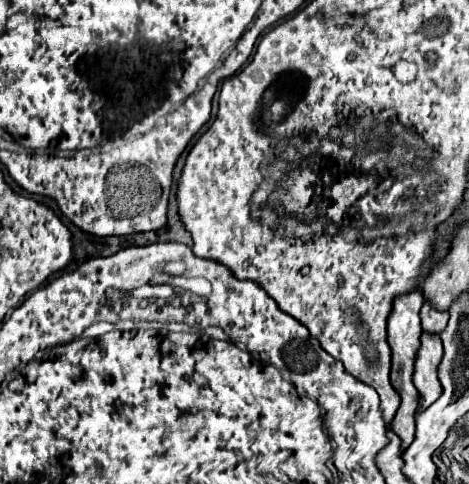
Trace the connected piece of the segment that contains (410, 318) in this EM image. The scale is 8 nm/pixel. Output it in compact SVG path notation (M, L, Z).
M420 289L406 293L406 295L400 295L400 297L396 297L394 309L392 309L390 319L388 319L388 345L392 349L390 383L400 395L400 407L398 407L396 415L390 423L390 429L402 439L402 451L406 451L408 445L414 441L414 431L416 431L414 415L416 415L416 409L418 409L418 391L412 383L412 375L414 375L414 359L416 359L418 347L420 347L420 335L422 335L422 329L420 329L420 307L422 307L422 303L424 303L424 297L422 297Z

